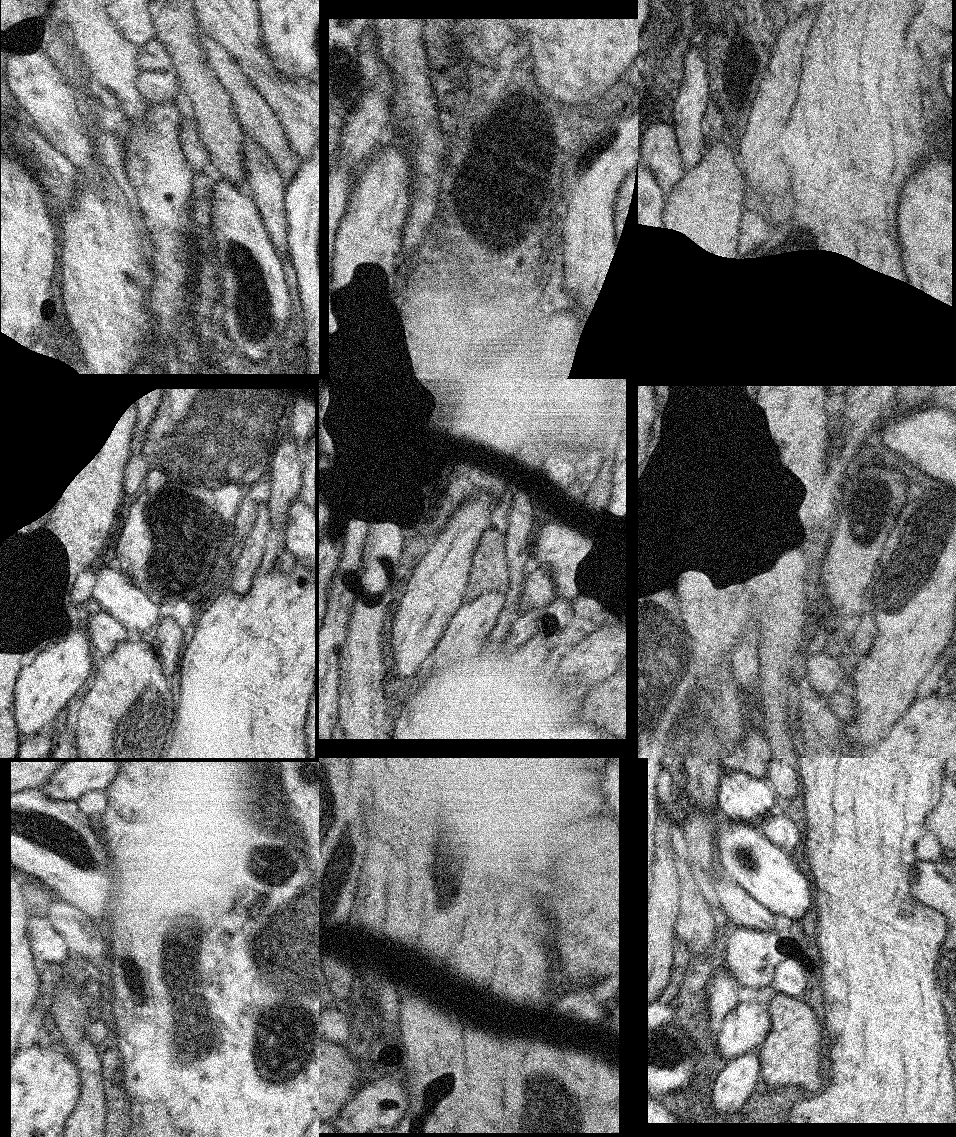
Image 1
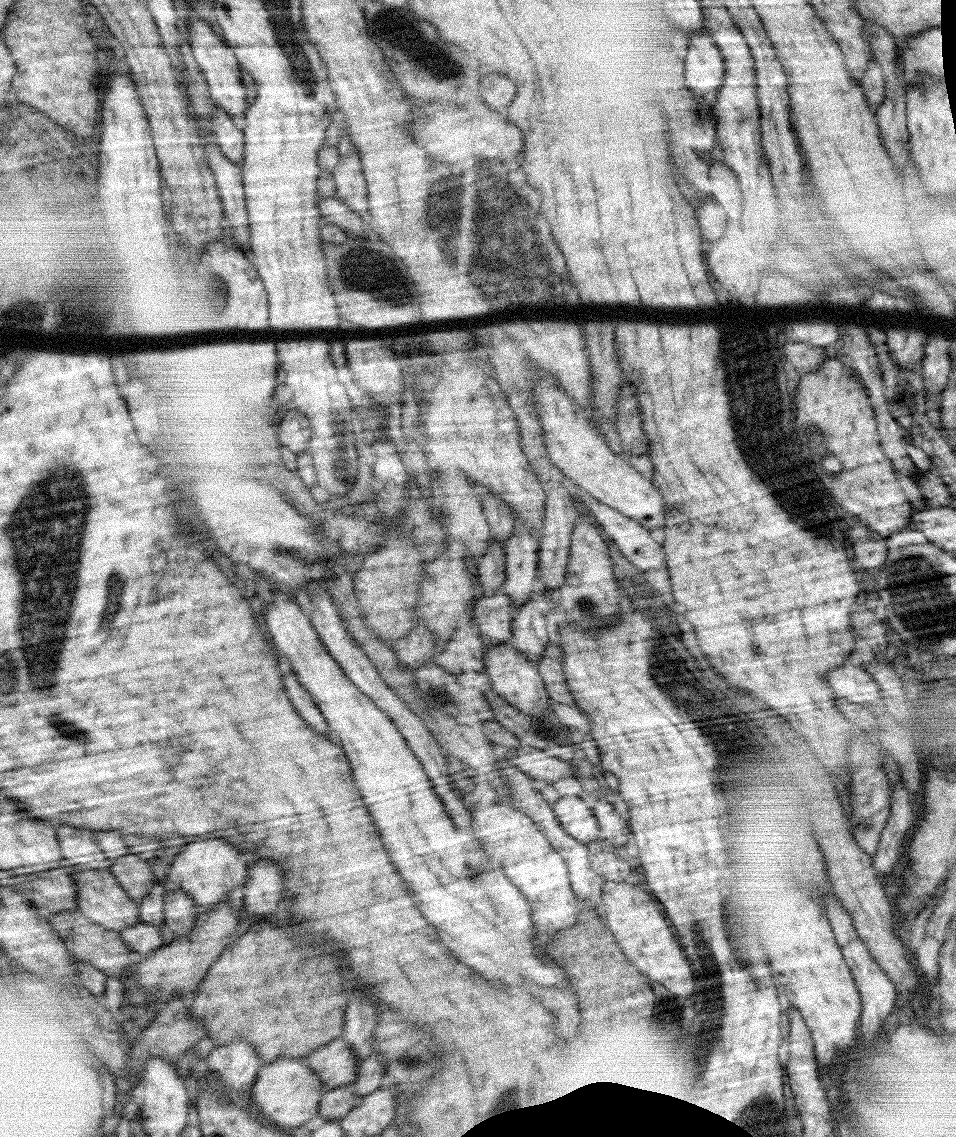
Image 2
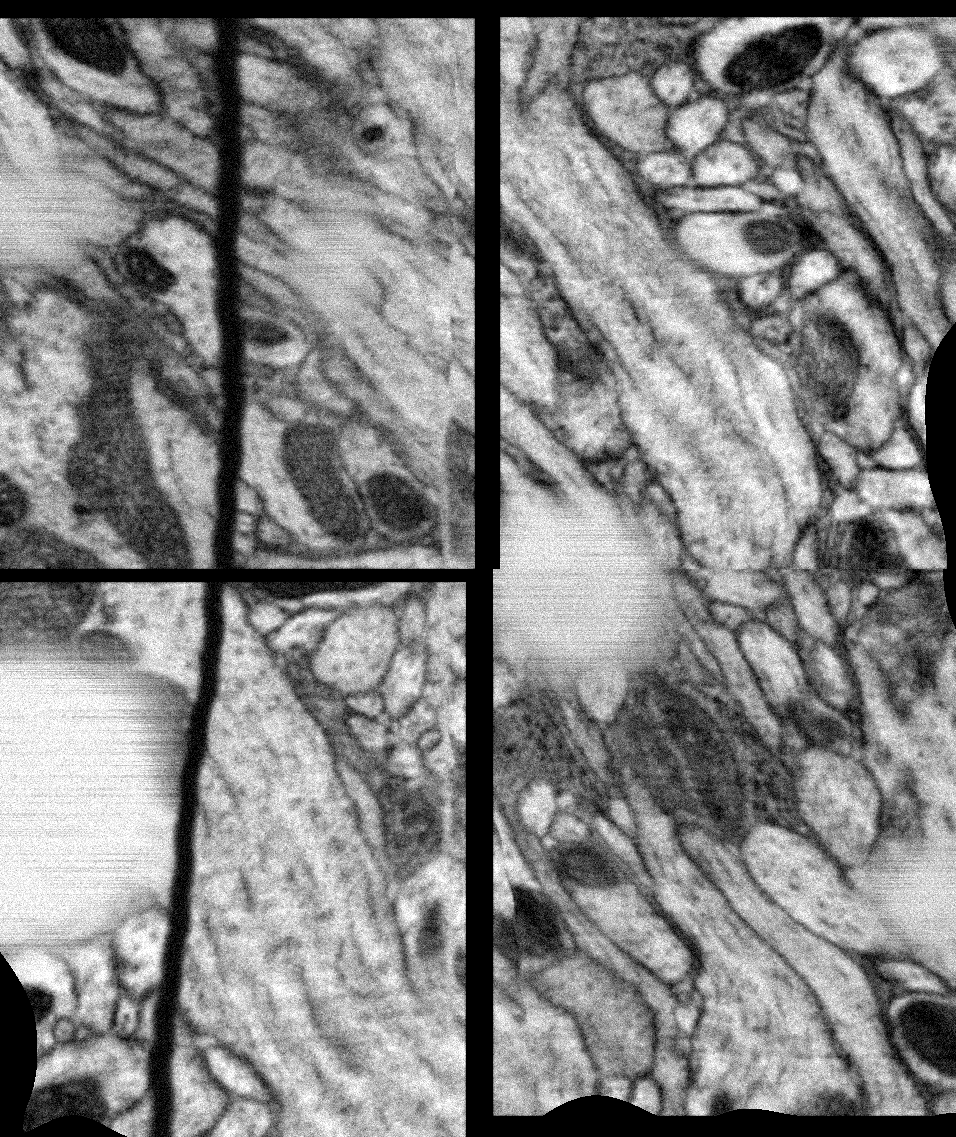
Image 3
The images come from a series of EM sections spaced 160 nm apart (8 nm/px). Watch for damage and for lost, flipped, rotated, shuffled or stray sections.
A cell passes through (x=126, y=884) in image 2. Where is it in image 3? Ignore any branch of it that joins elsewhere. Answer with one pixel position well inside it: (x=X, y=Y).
(x=97, y=990)

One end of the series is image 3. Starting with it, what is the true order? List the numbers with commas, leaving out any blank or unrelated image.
3, 1, 2

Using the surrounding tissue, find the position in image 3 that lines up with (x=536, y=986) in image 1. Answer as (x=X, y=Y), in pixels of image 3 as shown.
(x=198, y=978)

